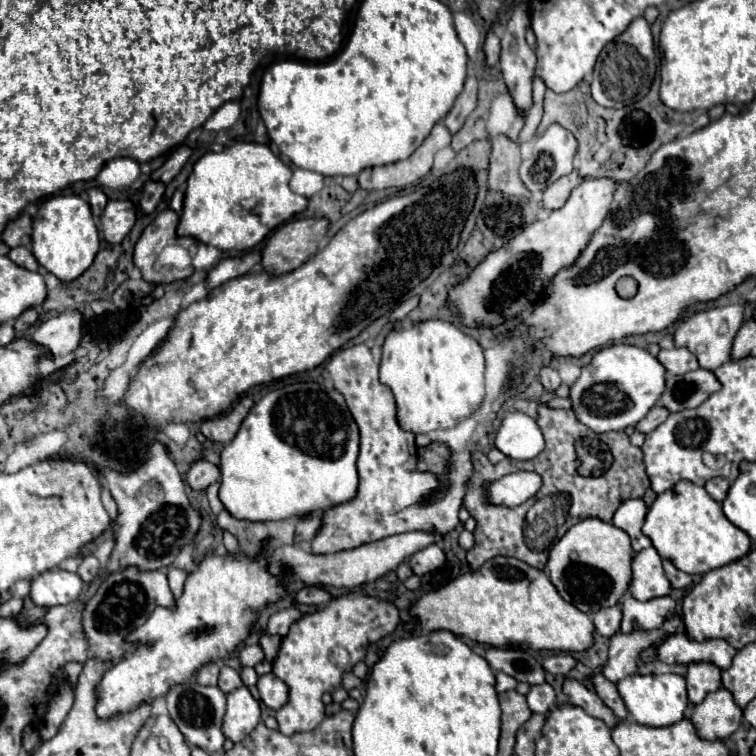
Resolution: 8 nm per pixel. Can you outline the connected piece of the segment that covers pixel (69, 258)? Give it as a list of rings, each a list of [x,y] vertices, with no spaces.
[[[52,196],[38,206],[38,214],[32,218],[32,254],[46,272],[62,282],[76,280],[92,264],[98,246],[100,238],[88,202],[80,196]]]

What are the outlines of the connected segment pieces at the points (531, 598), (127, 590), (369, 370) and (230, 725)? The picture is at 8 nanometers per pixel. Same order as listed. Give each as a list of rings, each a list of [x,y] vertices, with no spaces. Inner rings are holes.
[[[518,558],[488,560],[478,572],[462,574],[444,588],[422,596],[412,612],[422,632],[448,630],[496,648],[582,652],[594,644],[594,624],[588,614],[566,602],[542,570]]]
[[[128,566],[108,576],[100,584],[96,594],[88,600],[82,618],[90,652],[96,652],[96,656],[104,656],[104,660],[120,660],[126,654],[134,652],[138,644],[130,642],[128,634],[140,628],[156,606],[174,606],[174,596],[170,592],[168,578],[162,570],[138,570],[136,566]]]
[[[356,344],[332,354],[326,362],[324,378],[334,382],[334,388],[346,398],[346,404],[360,428],[358,494],[324,512],[324,528],[312,540],[312,554],[334,554],[352,550],[368,542],[376,542],[402,532],[434,532],[448,534],[458,526],[458,510],[464,498],[464,482],[470,478],[470,452],[452,452],[444,474],[418,472],[418,450],[414,434],[400,428],[396,420],[396,404],[388,386],[378,380],[378,364],[366,344]],[[448,482],[448,486],[444,486]],[[444,492],[442,498],[432,498]]]
[[[246,686],[228,694],[228,708],[222,722],[222,732],[232,742],[244,740],[260,722],[260,704],[252,698]]]

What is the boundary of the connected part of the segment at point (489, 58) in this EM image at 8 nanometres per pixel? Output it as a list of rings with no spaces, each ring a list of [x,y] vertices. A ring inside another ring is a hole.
[[[490,30],[488,36],[486,36],[484,52],[486,52],[486,62],[488,62],[490,66],[498,64],[498,60],[500,60],[500,38],[494,34],[494,30]]]

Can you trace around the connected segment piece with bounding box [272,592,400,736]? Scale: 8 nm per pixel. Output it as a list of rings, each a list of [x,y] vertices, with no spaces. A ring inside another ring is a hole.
[[[358,592],[334,598],[322,610],[304,614],[296,624],[292,624],[288,638],[282,640],[280,652],[272,664],[272,672],[288,686],[288,702],[274,714],[278,720],[278,730],[286,736],[314,730],[320,720],[324,720],[322,694],[340,688],[342,674],[352,670],[356,662],[364,660],[366,648],[394,632],[398,622],[398,610],[392,604]],[[338,646],[342,646],[348,654],[342,658],[340,654],[336,656]]]

